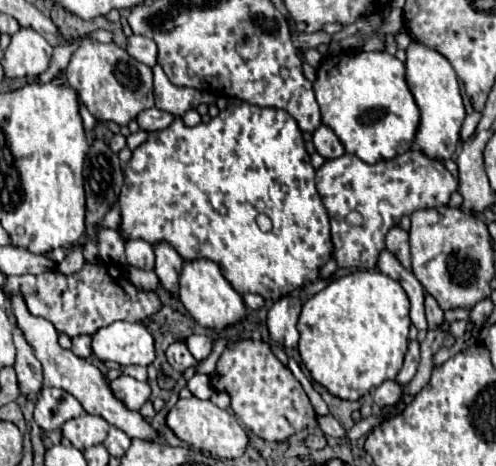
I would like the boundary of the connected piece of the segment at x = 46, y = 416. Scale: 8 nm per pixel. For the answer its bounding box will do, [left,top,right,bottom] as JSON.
[35,386,83,430]

